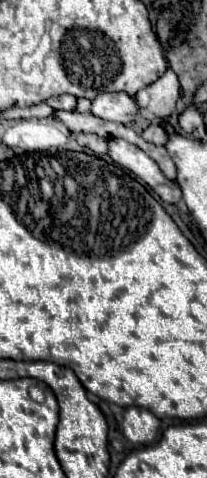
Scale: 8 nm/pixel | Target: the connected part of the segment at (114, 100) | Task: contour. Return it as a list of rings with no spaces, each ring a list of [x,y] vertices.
[[[100,93],[92,101],[92,113],[104,121],[134,123],[138,119],[138,103],[128,93]]]

